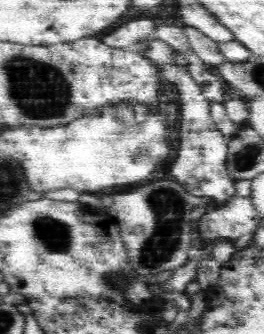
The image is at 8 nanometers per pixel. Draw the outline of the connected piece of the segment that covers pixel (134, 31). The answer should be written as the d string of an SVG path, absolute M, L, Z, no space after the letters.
M136 19L128 25L118 27L114 33L101 39L106 45L115 48L136 48L140 42L152 39L156 25L150 19Z

